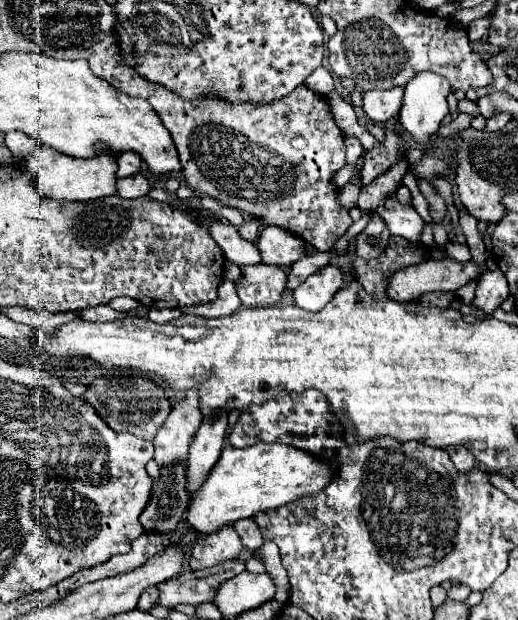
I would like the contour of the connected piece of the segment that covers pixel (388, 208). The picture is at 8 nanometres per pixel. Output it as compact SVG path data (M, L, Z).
M392 196L392 198L386 198L376 208L376 212L386 220L392 236L406 238L412 244L420 242L420 234L424 230L424 220L418 216L418 212L412 206L406 206Z

